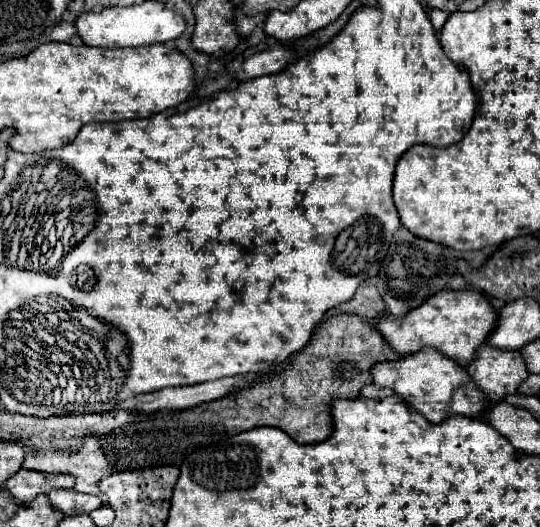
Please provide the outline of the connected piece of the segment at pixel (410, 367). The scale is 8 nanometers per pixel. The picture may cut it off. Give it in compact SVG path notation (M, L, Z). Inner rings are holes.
M433 348L419 350L417 354L409 354L407 358L391 360L391 362L377 362L371 368L371 378L375 386L391 388L395 394L399 394L409 406L413 406L417 412L421 412L429 422L437 424L445 420L451 414L463 414L477 418L487 410L487 402L479 388L467 378L467 372L457 362L445 358L441 352Z

